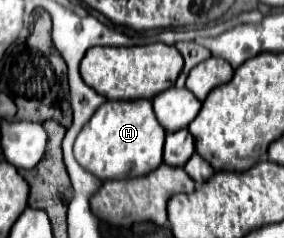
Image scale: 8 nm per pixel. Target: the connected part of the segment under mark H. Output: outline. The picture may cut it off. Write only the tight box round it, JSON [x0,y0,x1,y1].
[74,99,166,181]

